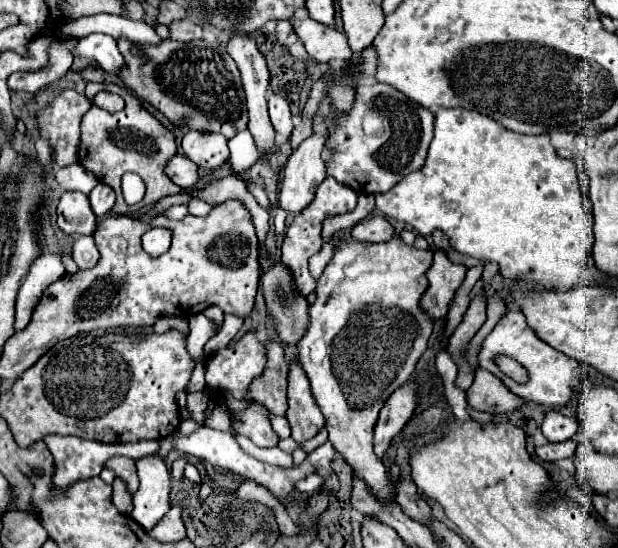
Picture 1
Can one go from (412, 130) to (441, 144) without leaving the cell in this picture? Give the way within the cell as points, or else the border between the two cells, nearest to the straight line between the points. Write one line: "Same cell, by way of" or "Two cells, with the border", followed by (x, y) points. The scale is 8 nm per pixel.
Two cells, with the border (375, 195), (388, 192), (400, 180), (424, 167), (427, 151), (433, 138), (434, 111)

